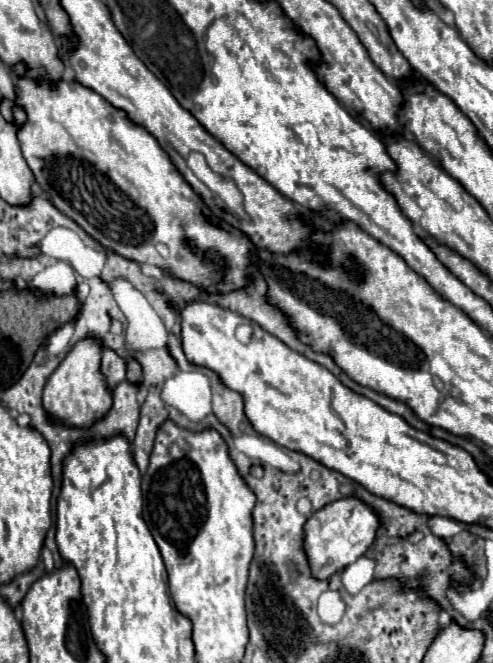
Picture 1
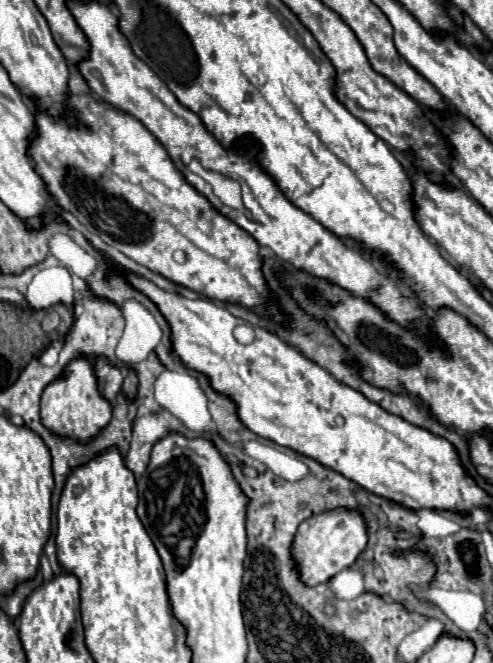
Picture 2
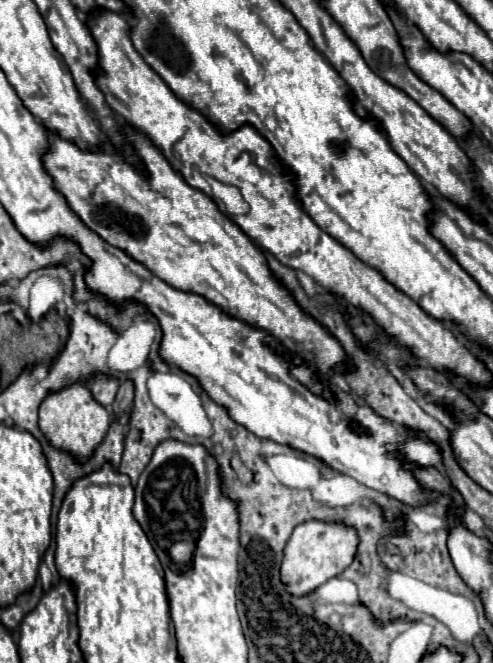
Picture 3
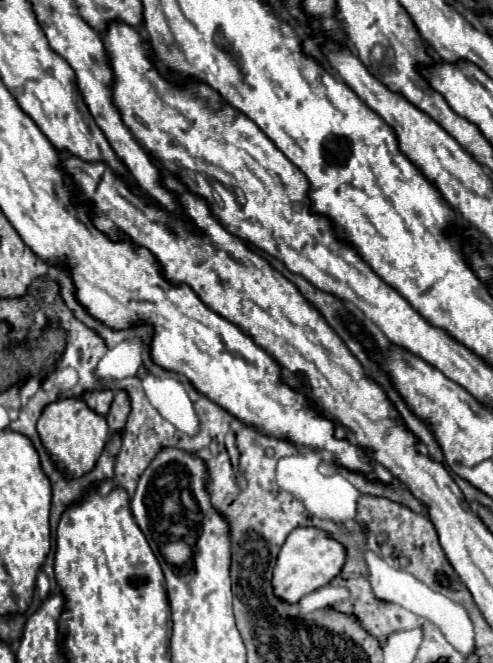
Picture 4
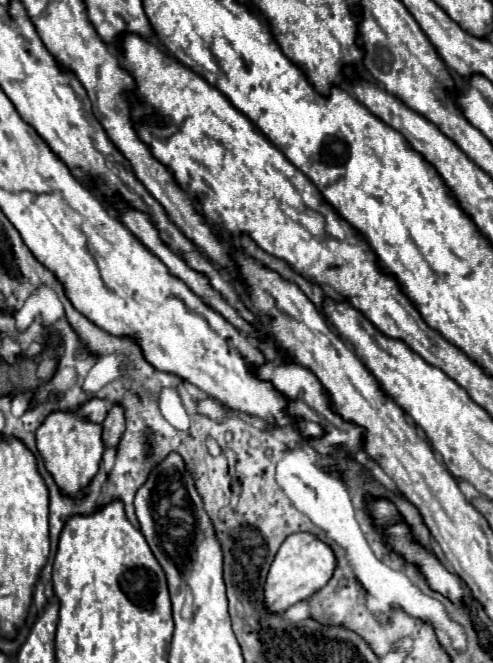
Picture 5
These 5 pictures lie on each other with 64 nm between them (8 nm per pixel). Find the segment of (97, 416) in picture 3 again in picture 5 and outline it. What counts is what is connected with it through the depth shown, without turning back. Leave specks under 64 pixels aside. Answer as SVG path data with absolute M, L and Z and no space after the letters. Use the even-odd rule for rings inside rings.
M78 410L52 412L36 432L36 448L44 460L46 470L56 480L60 492L64 492L64 496L72 496L74 500L80 500L82 490L98 474L102 462L102 452L104 452L102 426L84 420L78 414Z

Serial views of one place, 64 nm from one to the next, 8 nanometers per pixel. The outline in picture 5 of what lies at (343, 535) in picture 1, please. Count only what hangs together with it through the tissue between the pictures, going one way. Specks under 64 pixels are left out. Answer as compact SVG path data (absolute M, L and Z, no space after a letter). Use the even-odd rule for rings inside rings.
M296 532L290 534L280 550L276 552L276 558L268 570L266 584L264 584L264 608L270 612L282 614L296 602L308 600L314 592L318 592L326 582L332 578L332 572L336 568L336 558L330 546L320 542L316 536L308 532Z

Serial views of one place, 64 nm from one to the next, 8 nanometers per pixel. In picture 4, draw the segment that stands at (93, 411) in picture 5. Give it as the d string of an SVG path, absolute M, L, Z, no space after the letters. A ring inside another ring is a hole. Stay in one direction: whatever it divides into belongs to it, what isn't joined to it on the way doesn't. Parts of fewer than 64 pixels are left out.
M104 390L104 392L90 392L84 396L84 402L88 404L88 408L92 408L94 412L100 412L100 414L106 414L110 410L110 404L112 404L112 398L114 394L110 390Z

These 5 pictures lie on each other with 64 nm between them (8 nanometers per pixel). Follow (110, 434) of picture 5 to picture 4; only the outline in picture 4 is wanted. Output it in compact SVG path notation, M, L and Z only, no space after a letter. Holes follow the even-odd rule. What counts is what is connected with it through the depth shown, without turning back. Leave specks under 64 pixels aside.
M120 390L120 392L114 396L114 402L112 402L112 406L110 406L110 412L106 414L110 434L120 434L120 432L124 430L124 424L126 424L128 412L130 412L128 396L126 396L124 390Z

